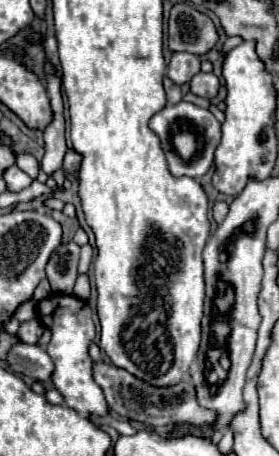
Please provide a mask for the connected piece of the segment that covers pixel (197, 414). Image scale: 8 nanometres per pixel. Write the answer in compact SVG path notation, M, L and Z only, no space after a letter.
M92 362L92 376L94 382L104 390L106 402L110 410L114 410L118 416L134 422L142 422L148 426L166 426L166 424L196 424L196 426L210 426L218 420L218 414L214 410L208 410L198 404L196 388L190 382L178 382L174 386L152 386L124 368L116 368L110 362Z

